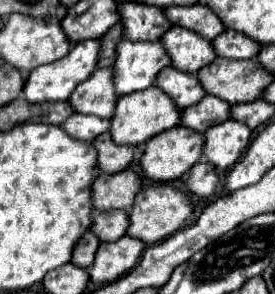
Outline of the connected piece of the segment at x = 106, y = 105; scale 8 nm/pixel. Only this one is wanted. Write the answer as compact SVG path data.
M99 68L97 72L93 72L93 76L89 76L89 80L83 80L73 90L73 96L69 98L69 104L71 104L73 112L77 112L77 114L95 114L99 118L111 118L113 110L115 110L115 102L117 102L117 92L113 88L111 68Z

